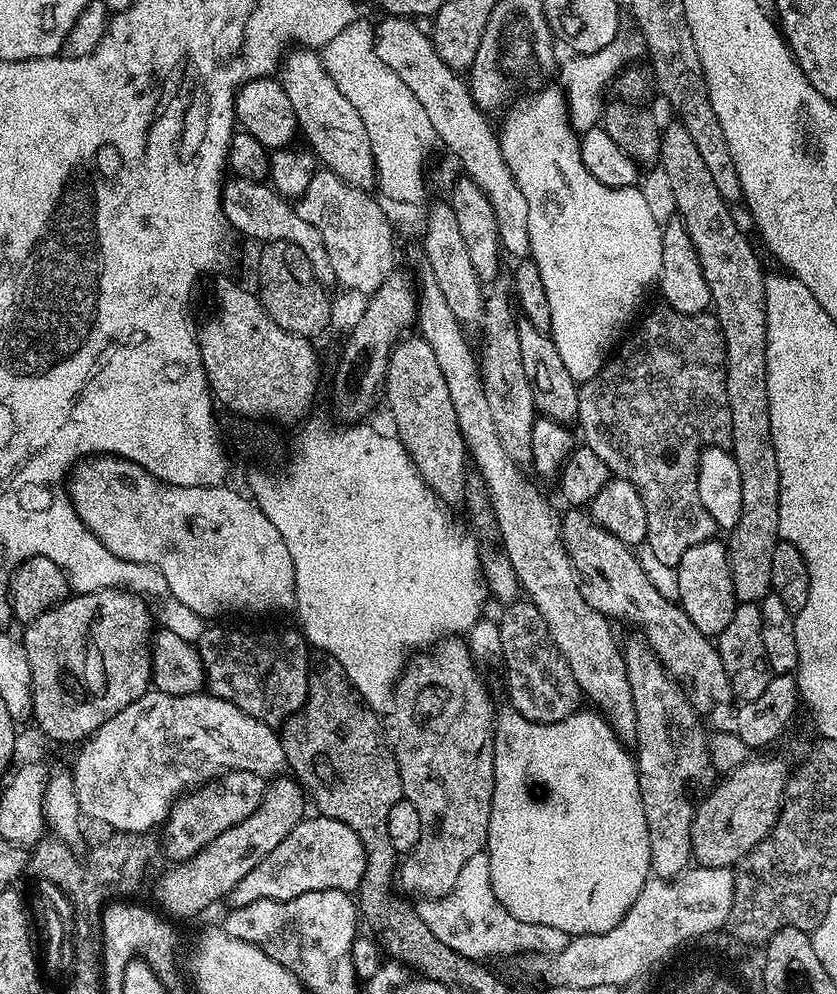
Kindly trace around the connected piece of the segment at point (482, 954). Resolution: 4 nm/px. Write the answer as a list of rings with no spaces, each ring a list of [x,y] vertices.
[[[487,851],[474,854],[474,858],[469,858],[466,866],[462,866],[462,874],[458,874],[454,890],[436,900],[421,899],[419,903],[420,917],[426,926],[430,926],[430,934],[434,934],[438,942],[450,946],[450,950],[471,960],[484,962],[487,956],[551,954],[563,950],[570,939],[562,930],[554,930],[554,926],[522,922],[522,918],[514,918],[514,914],[510,914],[506,906],[498,902],[490,882]]]

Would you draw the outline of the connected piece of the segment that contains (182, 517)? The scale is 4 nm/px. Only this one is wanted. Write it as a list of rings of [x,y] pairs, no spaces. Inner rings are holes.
[[[103,454],[85,456],[72,465],[66,487],[78,518],[82,518],[110,554],[160,569],[170,595],[178,598],[182,606],[190,606],[194,614],[211,618],[223,612],[295,609],[294,562],[290,562],[290,550],[286,550],[286,542],[282,542],[282,534],[278,534],[274,522],[270,522],[247,495],[239,496],[229,486],[203,488],[165,484],[126,458]]]

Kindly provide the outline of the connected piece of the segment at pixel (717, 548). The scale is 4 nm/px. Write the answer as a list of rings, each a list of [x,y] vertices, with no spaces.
[[[719,539],[698,542],[698,546],[690,546],[686,554],[676,563],[678,574],[678,594],[680,609],[687,614],[690,622],[702,630],[702,634],[718,638],[722,630],[726,630],[730,618],[734,618],[734,610],[738,603],[734,594],[734,582],[730,574],[728,550]]]

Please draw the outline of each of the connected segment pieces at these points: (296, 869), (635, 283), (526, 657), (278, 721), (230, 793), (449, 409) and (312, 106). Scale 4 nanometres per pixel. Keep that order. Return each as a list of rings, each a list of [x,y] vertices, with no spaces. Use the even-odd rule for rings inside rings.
[[[310,816],[293,826],[290,834],[286,834],[286,838],[282,838],[282,842],[278,842],[278,846],[274,846],[274,850],[270,850],[270,854],[266,854],[266,858],[262,858],[262,862],[258,862],[258,866],[254,866],[254,870],[228,893],[226,900],[232,908],[250,906],[250,902],[259,900],[289,900],[314,890],[352,894],[359,889],[368,863],[358,834],[329,816]]]
[[[559,87],[543,88],[536,90],[541,92],[533,96],[519,97],[521,100],[505,114],[498,135],[502,158],[506,158],[514,182],[518,182],[518,190],[522,190],[526,198],[526,226],[530,230],[528,250],[530,259],[538,266],[538,274],[542,274],[542,286],[546,286],[552,341],[558,346],[566,370],[570,370],[578,382],[583,382],[600,371],[600,356],[609,355],[608,340],[614,339],[635,314],[640,294],[659,281],[664,229],[661,221],[656,221],[639,187],[611,188],[586,170],[580,154],[580,136],[568,120],[568,102],[563,91]]]
[[[527,598],[517,599],[509,603],[508,608],[501,616],[498,616],[500,625],[500,654],[502,665],[508,671],[508,700],[507,703],[522,718],[526,718],[535,724],[553,724],[564,720],[572,712],[581,707],[582,693],[566,658],[556,649],[556,643],[552,641],[550,630],[542,618],[542,614]]]
[[[205,627],[198,647],[207,691],[226,702],[234,702],[234,706],[238,706],[238,710],[242,710],[246,715],[279,729],[284,721],[290,719],[295,712],[299,712],[301,706],[308,700],[310,645],[304,639],[303,631],[293,628],[280,628],[277,632],[239,632],[236,628]]]
[[[234,771],[227,772],[224,775],[215,777],[198,787],[191,789],[179,797],[168,810],[168,818],[162,824],[162,852],[163,855],[169,856],[169,861],[179,862],[187,860],[194,854],[198,854],[198,850],[202,850],[206,845],[214,840],[223,830],[228,830],[230,826],[237,825],[242,822],[243,818],[248,818],[250,814],[260,805],[262,797],[264,797],[264,789],[266,787],[265,777],[258,775],[252,771]]]
[[[413,334],[405,338],[397,339],[396,345],[392,347],[391,354],[388,355],[388,369],[384,375],[384,383],[382,385],[382,396],[388,399],[388,408],[392,411],[392,424],[394,434],[402,442],[402,446],[406,446],[406,450],[410,454],[410,458],[414,462],[414,466],[418,470],[418,474],[426,482],[426,486],[430,486],[432,491],[444,501],[445,505],[453,506],[465,499],[466,483],[464,484],[464,458],[466,462],[466,447],[464,444],[464,435],[460,432],[458,426],[458,418],[454,414],[454,402],[450,402],[450,390],[446,390],[446,378],[442,378],[442,366],[438,366],[438,358],[434,358],[434,350],[430,350],[430,342],[426,342],[424,337],[419,334]]]
[[[293,47],[279,65],[278,79],[286,98],[290,98],[290,106],[294,106],[296,127],[308,139],[305,140],[307,147],[312,149],[317,161],[350,186],[371,189],[376,184],[376,163],[370,150],[366,126],[362,126],[358,110],[354,110],[346,94],[338,90],[334,78],[330,78],[324,69],[323,59],[311,48]]]

